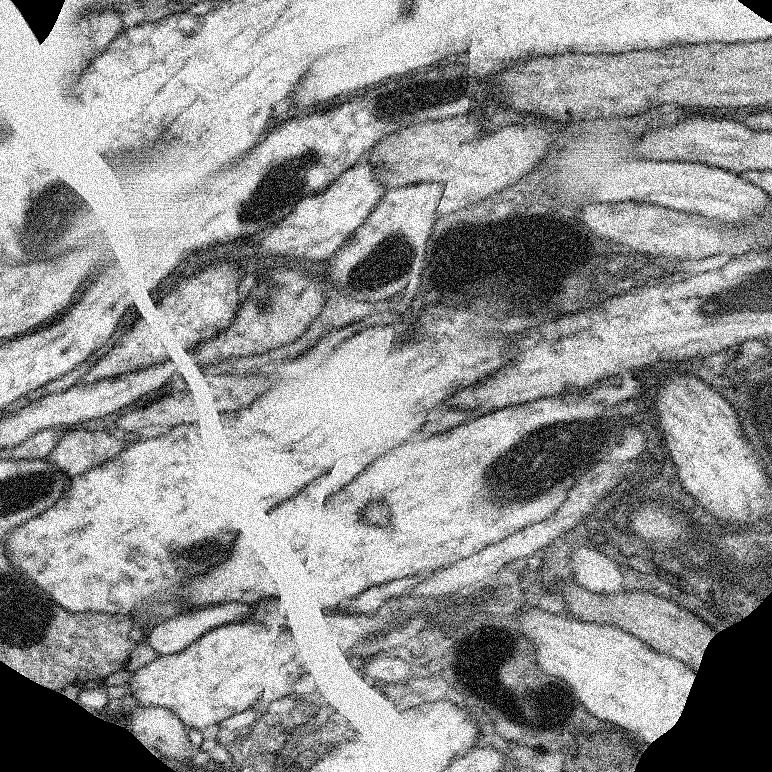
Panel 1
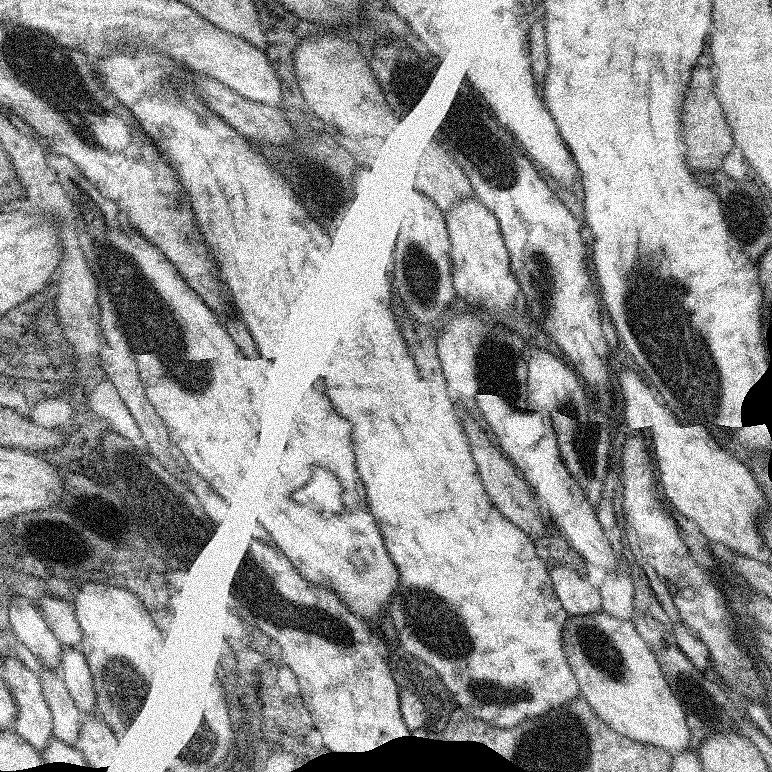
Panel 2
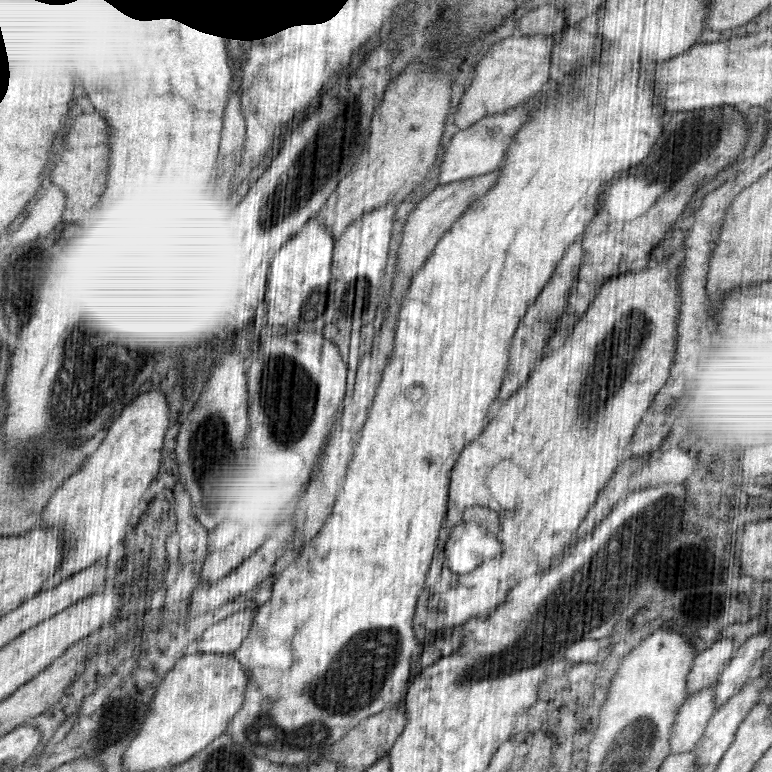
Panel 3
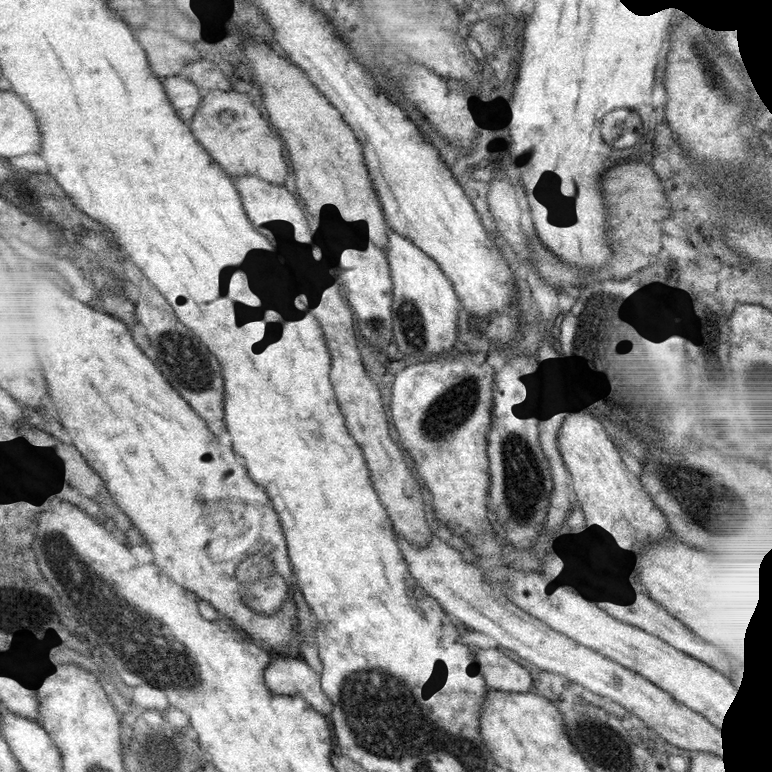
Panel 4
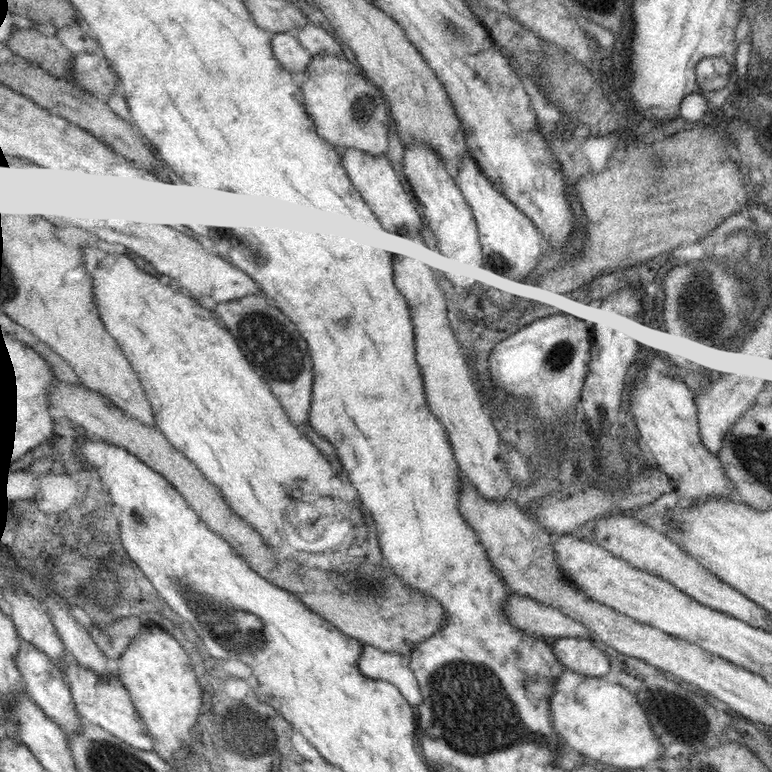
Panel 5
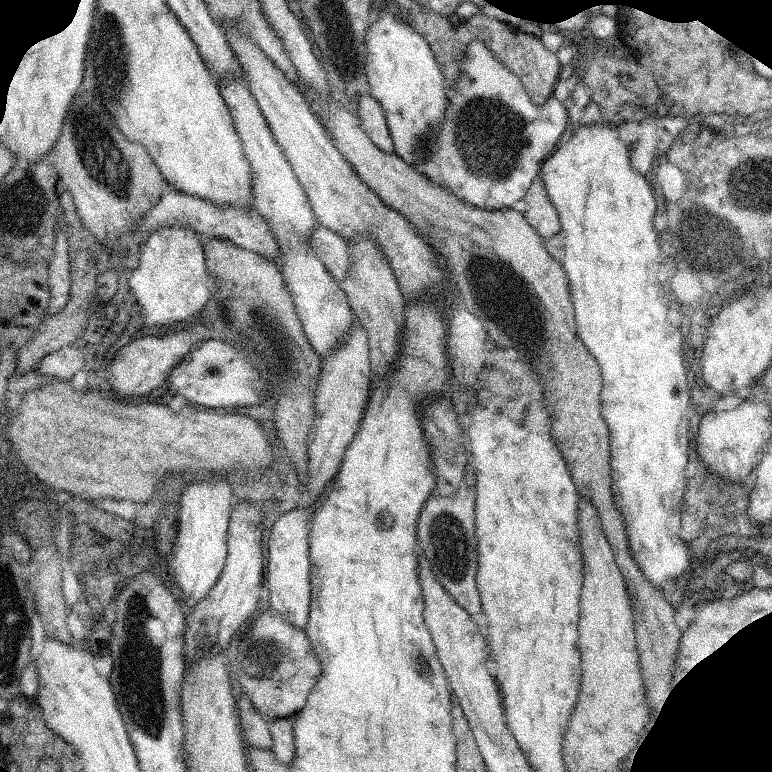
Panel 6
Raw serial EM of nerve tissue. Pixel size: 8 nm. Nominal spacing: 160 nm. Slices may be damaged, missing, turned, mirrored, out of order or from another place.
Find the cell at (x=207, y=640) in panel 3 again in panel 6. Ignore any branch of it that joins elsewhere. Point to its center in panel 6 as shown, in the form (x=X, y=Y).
(x=372, y=119)

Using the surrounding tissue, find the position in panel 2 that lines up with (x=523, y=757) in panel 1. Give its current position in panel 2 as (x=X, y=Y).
(x=35, y=602)

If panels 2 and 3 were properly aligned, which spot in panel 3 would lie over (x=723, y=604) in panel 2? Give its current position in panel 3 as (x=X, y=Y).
(x=65, y=650)

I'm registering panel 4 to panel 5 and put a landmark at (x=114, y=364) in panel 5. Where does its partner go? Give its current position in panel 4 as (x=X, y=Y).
(x=26, y=378)

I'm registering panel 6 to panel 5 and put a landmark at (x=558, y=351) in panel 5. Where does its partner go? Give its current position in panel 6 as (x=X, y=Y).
(x=225, y=372)

